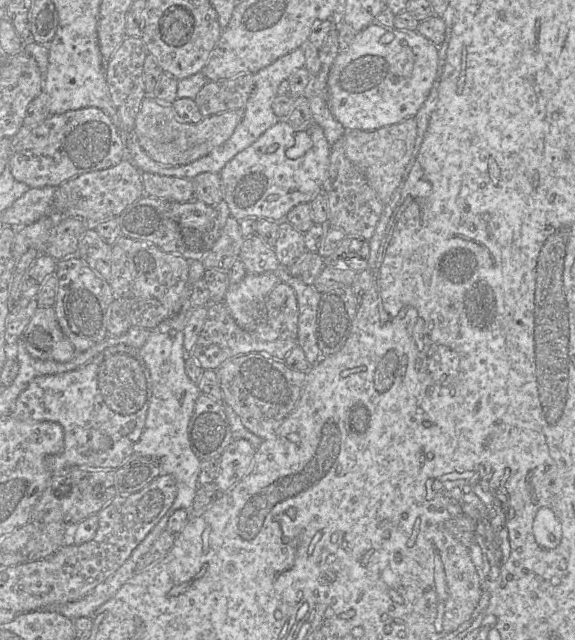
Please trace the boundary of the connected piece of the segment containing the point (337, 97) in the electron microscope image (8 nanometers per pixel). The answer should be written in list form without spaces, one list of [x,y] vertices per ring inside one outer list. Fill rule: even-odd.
[[[377,22],[357,32],[351,45],[338,52],[329,72],[328,107],[333,116],[346,130],[377,130],[415,117],[436,79],[438,48],[417,30],[397,29]]]

